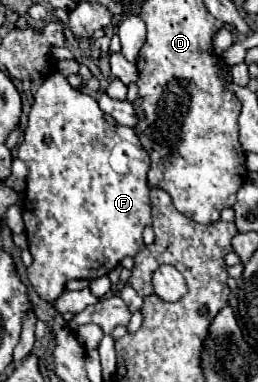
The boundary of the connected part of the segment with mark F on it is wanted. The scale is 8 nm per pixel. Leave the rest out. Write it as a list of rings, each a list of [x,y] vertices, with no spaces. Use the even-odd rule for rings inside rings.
[[[51,73],[47,79],[43,79],[41,87],[37,89],[35,93],[35,103],[31,107],[31,113],[29,113],[29,125],[25,127],[25,135],[23,135],[23,143],[19,145],[19,159],[25,161],[25,165],[29,167],[29,175],[27,175],[27,195],[25,195],[25,203],[23,203],[23,219],[25,219],[25,231],[27,231],[27,239],[29,239],[29,251],[33,255],[33,263],[27,267],[27,275],[29,275],[29,281],[35,289],[35,293],[47,301],[49,305],[53,305],[57,301],[57,297],[63,293],[65,289],[65,283],[71,281],[71,279],[87,279],[87,281],[93,281],[97,277],[103,277],[103,275],[109,275],[109,271],[127,255],[135,257],[137,251],[145,245],[143,243],[143,229],[147,225],[151,225],[151,201],[149,201],[149,185],[147,185],[147,171],[149,171],[149,155],[147,151],[143,151],[143,145],[139,143],[139,137],[135,135],[133,129],[129,127],[123,127],[119,125],[115,119],[111,119],[111,115],[103,113],[99,109],[99,103],[89,97],[87,93],[83,91],[77,91],[73,89],[65,75],[61,73]],[[45,137],[51,137],[51,145],[45,145],[43,139]],[[109,155],[117,155],[117,171],[111,167],[111,161],[109,161]]]

